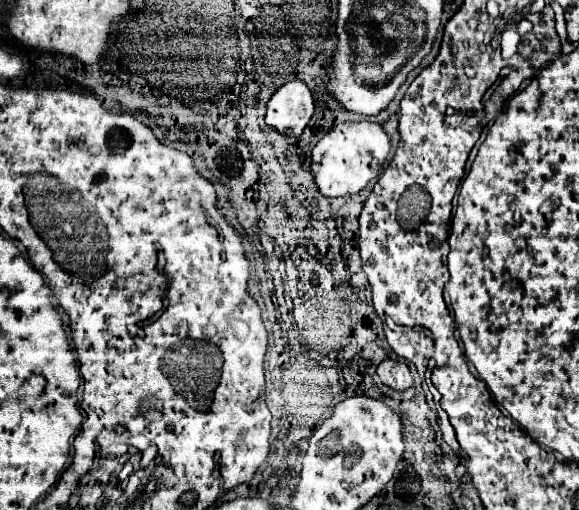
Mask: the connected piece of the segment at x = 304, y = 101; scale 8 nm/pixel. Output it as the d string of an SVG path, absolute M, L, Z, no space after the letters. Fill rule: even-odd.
M301 80L283 84L267 102L265 124L285 136L297 138L315 112L313 96Z

